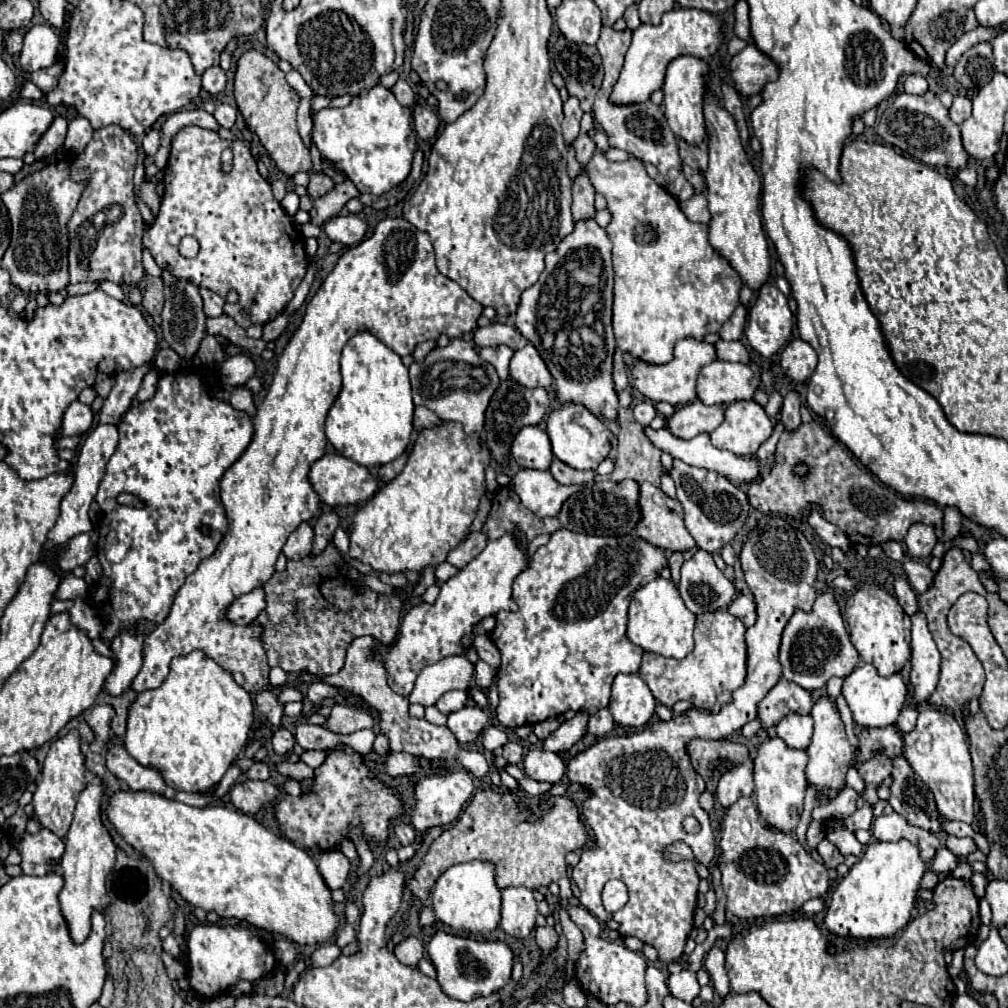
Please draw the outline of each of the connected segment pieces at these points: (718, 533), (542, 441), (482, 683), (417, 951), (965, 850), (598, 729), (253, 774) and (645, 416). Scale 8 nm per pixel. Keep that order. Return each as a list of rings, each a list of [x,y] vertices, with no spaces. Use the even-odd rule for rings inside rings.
[[[679,459],[673,461],[671,477],[677,485],[677,499],[685,509],[685,525],[695,539],[697,549],[703,549],[707,553],[721,553],[723,547],[735,539],[749,517],[751,507],[747,495],[717,471],[689,467]]]
[[[535,425],[519,429],[519,433],[511,443],[509,453],[519,467],[529,467],[529,469],[549,469],[553,461],[549,437],[543,429]]]
[[[479,660],[475,664],[475,683],[481,689],[489,689],[493,683],[493,668],[485,663],[484,661]]]
[[[405,937],[403,943],[395,945],[395,957],[409,967],[417,967],[419,959],[423,957],[423,943],[415,937]]]
[[[949,835],[947,849],[953,851],[955,855],[969,855],[969,853],[977,851],[977,845],[975,845],[975,841],[971,837],[955,837],[955,835]]]
[[[607,707],[599,709],[597,713],[593,713],[589,723],[587,723],[587,731],[593,733],[595,737],[605,737],[613,729],[615,729],[615,721],[613,721],[613,715],[611,715],[611,711]]]
[[[255,763],[253,767],[247,769],[247,777],[253,779],[253,781],[257,781],[257,779],[265,781],[265,779],[271,777],[271,769],[269,769],[269,765],[265,765],[265,763]]]
[[[643,401],[643,403],[635,405],[633,415],[635,415],[635,419],[637,419],[643,427],[647,427],[647,425],[649,425],[649,421],[653,421],[653,417],[657,415],[657,411],[655,411],[655,405],[653,405],[653,403]]]

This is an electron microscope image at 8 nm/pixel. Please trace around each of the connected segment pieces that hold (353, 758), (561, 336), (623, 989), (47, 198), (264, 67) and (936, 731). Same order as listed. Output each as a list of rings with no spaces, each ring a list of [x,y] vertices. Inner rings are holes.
[[[339,745],[337,751],[329,753],[325,763],[315,769],[315,789],[301,797],[285,793],[275,809],[275,819],[285,837],[309,853],[315,853],[319,849],[333,849],[335,843],[347,835],[347,825],[361,827],[369,841],[385,841],[389,823],[403,813],[403,803],[387,785],[369,777],[369,769],[359,753]]]
[[[593,219],[575,223],[571,235],[567,235],[559,249],[547,255],[545,271],[539,281],[527,289],[521,297],[515,325],[519,333],[529,339],[545,365],[549,367],[559,401],[581,403],[597,417],[617,417],[617,393],[613,389],[611,367],[615,339],[611,329],[611,305],[613,305],[613,267],[611,267],[611,241]],[[575,273],[575,279],[571,277]],[[569,283],[569,289],[563,285]],[[547,289],[551,301],[561,293],[563,303],[539,303],[541,291]],[[571,305],[583,307],[571,307]]]
[[[582,906],[568,907],[570,916],[581,917],[579,926],[581,933],[585,937],[585,949],[579,953],[577,965],[575,965],[575,979],[579,987],[605,1003],[607,1007],[615,1007],[619,1001],[625,1001],[627,1005],[639,1007],[645,1005],[647,1001],[647,989],[645,989],[645,969],[647,961],[641,957],[641,953],[635,953],[627,949],[623,943],[611,943],[601,937],[601,925],[595,915],[591,915],[587,909]]]
[[[61,159],[55,165],[47,165],[45,169],[27,175],[23,181],[19,181],[13,189],[3,193],[3,203],[7,205],[11,213],[13,233],[11,233],[11,245],[1,259],[1,267],[9,271],[11,285],[27,295],[37,293],[59,293],[69,285],[67,277],[67,221],[71,213],[75,211],[75,205],[85,189],[85,183],[75,183],[69,179],[69,161]]]
[[[259,51],[243,53],[239,59],[239,65],[237,65],[237,73],[235,73],[235,91],[233,93],[237,99],[239,111],[243,113],[249,127],[257,133],[259,141],[263,143],[263,147],[267,149],[269,157],[275,161],[279,171],[283,171],[287,177],[293,177],[295,173],[301,173],[301,171],[309,173],[307,191],[313,199],[325,195],[327,191],[331,191],[335,187],[335,181],[331,177],[327,177],[323,173],[313,173],[309,149],[303,143],[303,139],[297,131],[297,123],[295,123],[299,97],[287,85],[285,73],[277,67],[277,63],[271,57],[259,53]]]
[[[923,709],[915,729],[905,735],[903,755],[935,795],[939,813],[943,813],[951,821],[965,821],[965,823],[973,821],[975,795],[973,795],[971,753],[967,745],[967,735],[951,713],[937,709]]]

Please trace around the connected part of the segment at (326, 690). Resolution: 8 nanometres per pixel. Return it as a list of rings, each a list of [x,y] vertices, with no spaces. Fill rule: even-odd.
[[[323,681],[313,683],[313,685],[309,687],[309,691],[307,691],[307,699],[309,699],[309,701],[313,701],[315,705],[323,703],[325,699],[337,697],[337,695],[339,695],[339,689],[337,689],[337,687],[333,687],[333,685],[327,685],[327,683],[323,683]]]

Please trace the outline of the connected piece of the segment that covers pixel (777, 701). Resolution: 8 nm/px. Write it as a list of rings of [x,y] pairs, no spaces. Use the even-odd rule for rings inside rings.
[[[781,679],[757,705],[757,717],[763,729],[775,727],[787,713],[809,713],[813,705],[811,693],[793,681]]]

